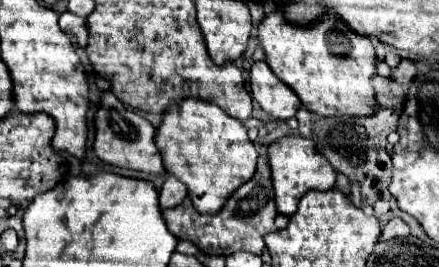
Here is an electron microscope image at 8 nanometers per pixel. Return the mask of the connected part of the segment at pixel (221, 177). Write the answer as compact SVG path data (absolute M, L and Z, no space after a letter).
M194 97L166 107L162 123L156 129L156 147L168 175L174 175L188 187L188 195L200 213L218 213L226 197L254 175L258 159L256 147L238 119L214 103Z

